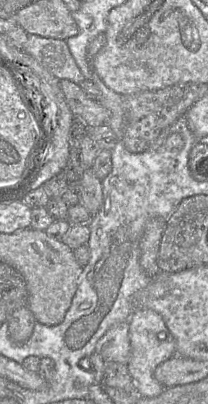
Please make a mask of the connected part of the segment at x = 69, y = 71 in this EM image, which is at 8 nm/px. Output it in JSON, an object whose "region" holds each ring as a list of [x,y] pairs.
{"region":[[[28,34],[22,50],[58,79],[68,79],[76,84],[85,79],[65,40]]]}

